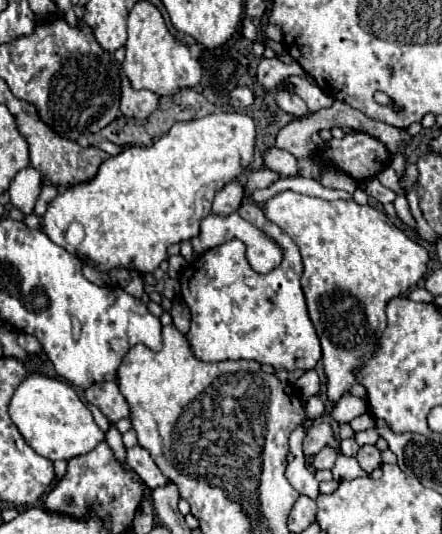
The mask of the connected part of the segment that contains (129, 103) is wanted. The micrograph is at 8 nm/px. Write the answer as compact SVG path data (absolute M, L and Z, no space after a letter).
M121 75L121 113L131 119L147 119L157 109L159 97L151 91L133 91L129 79Z

